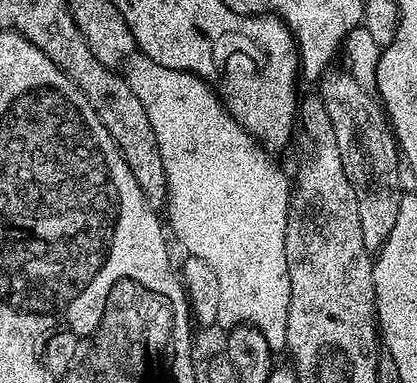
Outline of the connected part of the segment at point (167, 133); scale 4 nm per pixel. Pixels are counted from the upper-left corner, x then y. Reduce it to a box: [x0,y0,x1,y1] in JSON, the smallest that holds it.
[125,53,293,353]

